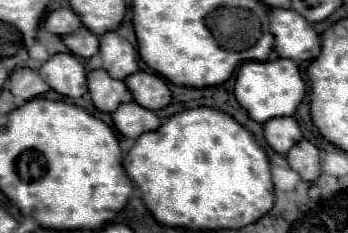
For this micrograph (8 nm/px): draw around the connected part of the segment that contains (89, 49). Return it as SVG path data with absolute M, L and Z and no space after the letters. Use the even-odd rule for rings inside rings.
M81 26L77 32L63 36L65 46L79 58L91 58L99 52L99 38Z

